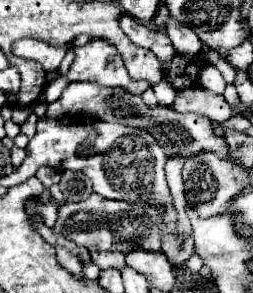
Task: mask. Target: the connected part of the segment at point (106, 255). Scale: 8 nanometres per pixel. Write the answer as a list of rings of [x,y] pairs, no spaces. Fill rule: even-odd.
[[[90,247],[90,255],[92,255],[92,261],[100,269],[108,269],[108,267],[122,269],[122,265],[124,265],[124,255],[114,253],[114,251],[98,251],[96,247]]]

